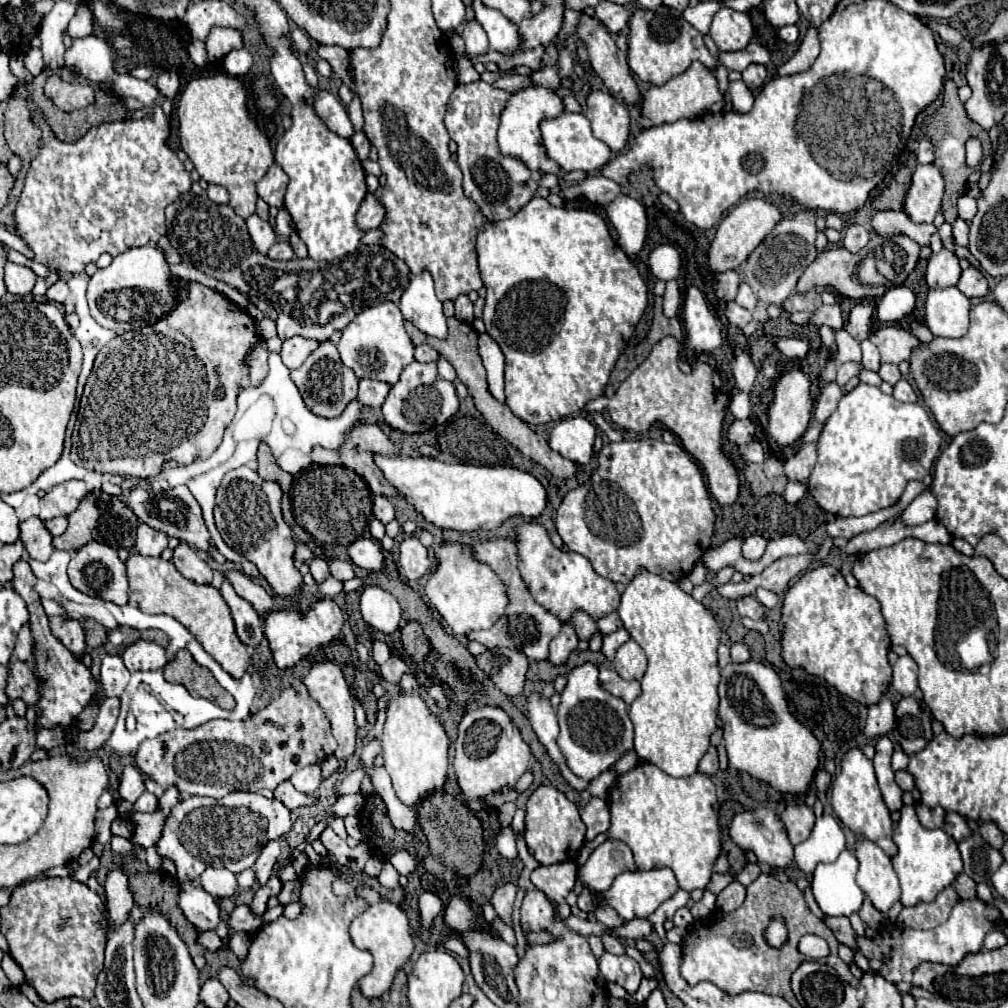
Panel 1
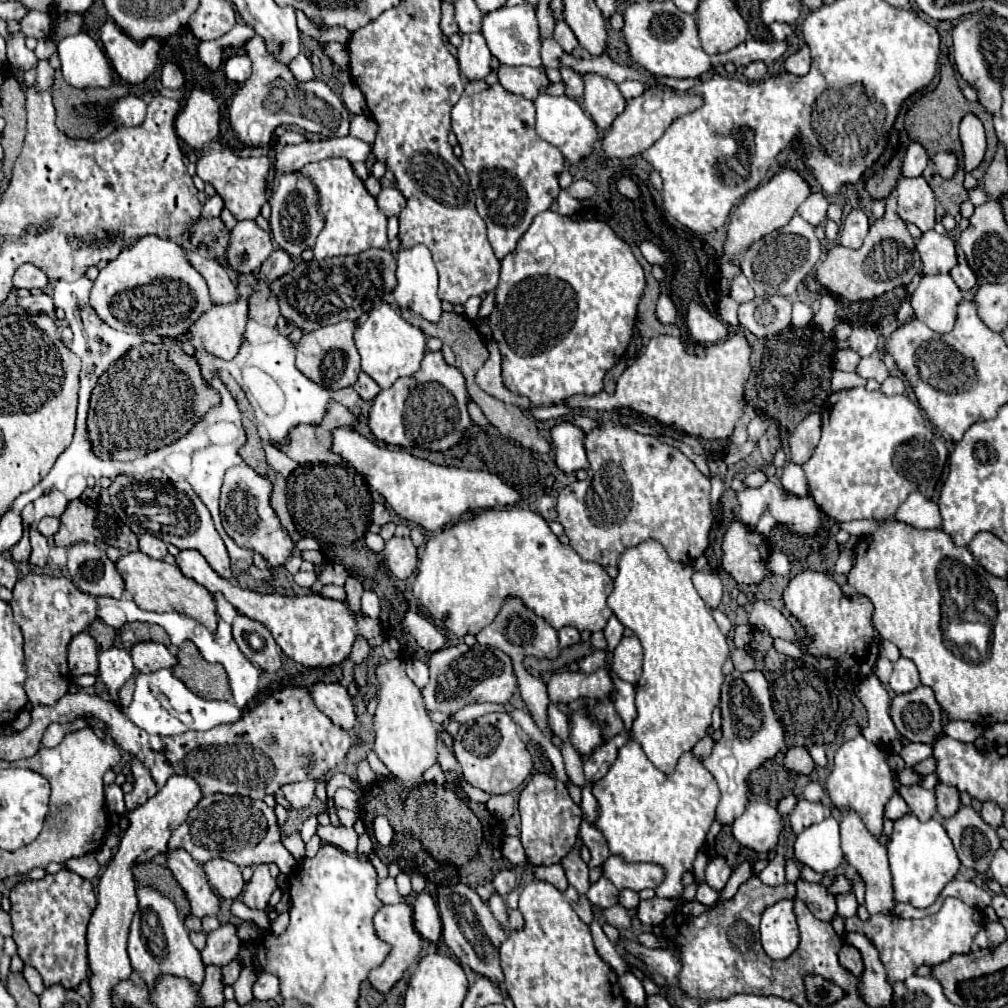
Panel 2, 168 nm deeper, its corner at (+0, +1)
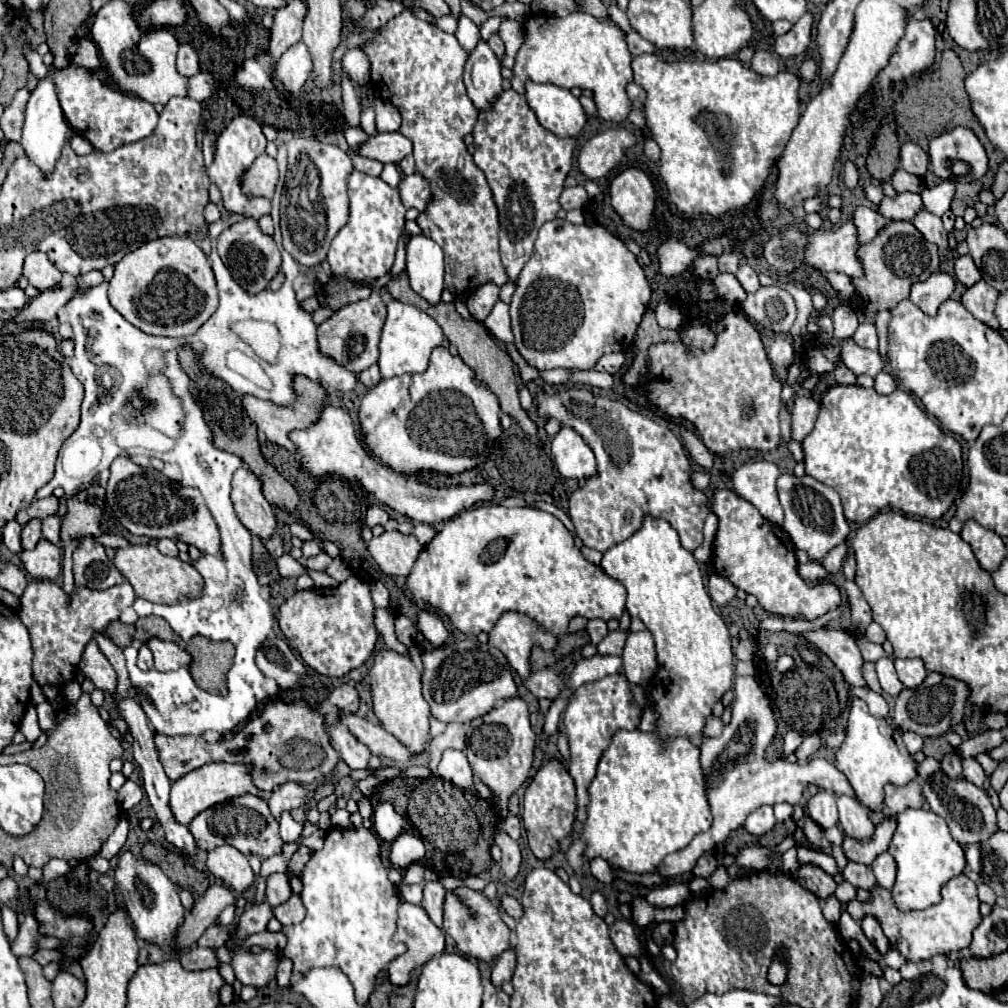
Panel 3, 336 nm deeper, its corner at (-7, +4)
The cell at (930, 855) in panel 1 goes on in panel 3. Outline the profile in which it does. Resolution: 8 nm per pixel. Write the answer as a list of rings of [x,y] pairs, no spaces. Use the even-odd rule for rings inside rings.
[[[925,807],[905,809],[897,815],[897,829],[889,843],[889,853],[897,863],[897,879],[891,895],[901,911],[929,909],[937,905],[941,901],[941,887],[949,879],[961,875],[965,867],[963,847],[951,837],[945,819]]]

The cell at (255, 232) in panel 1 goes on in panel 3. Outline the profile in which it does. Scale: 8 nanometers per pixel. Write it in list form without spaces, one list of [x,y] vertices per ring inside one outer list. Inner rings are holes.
[[[243,219],[233,225],[229,225],[217,239],[217,251],[225,267],[231,271],[233,279],[249,291],[249,295],[257,295],[267,289],[269,281],[279,273],[281,269],[281,253],[275,245],[273,237],[261,233],[259,223],[255,219]]]

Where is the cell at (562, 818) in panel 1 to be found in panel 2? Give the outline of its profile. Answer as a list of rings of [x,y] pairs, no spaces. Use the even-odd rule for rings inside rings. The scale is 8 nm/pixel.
[[[534,774],[526,788],[520,792],[520,838],[526,850],[530,864],[534,866],[548,866],[558,864],[576,844],[582,824],[582,808],[570,798],[566,786],[548,776],[548,774]]]

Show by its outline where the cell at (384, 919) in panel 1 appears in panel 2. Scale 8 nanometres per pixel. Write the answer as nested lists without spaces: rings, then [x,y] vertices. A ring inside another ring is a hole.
[[[404,902],[394,904],[394,906],[382,906],[382,908],[376,912],[376,916],[374,916],[374,928],[376,928],[378,938],[382,938],[386,944],[390,944],[392,950],[390,950],[388,958],[384,960],[384,964],[370,972],[368,980],[370,980],[370,984],[372,984],[374,990],[386,994],[386,992],[402,978],[404,970],[416,960],[416,956],[418,956],[418,952],[420,952],[420,948],[422,948],[422,938],[420,938],[420,934],[418,934],[416,928],[414,928],[412,908],[410,908],[408,904],[404,904]]]

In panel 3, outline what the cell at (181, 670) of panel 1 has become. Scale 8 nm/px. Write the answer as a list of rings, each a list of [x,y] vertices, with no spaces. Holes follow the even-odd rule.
[[[193,637],[187,643],[187,653],[193,657],[191,663],[193,681],[209,693],[225,695],[227,693],[225,677],[233,665],[235,655],[233,643],[231,641],[215,643],[205,637]]]

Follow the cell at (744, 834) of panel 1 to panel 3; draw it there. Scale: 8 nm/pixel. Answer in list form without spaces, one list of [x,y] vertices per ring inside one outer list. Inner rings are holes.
[[[769,805],[755,809],[745,821],[745,829],[751,835],[763,835],[769,829],[773,829],[773,825],[775,825],[775,815],[773,815],[773,807],[769,807]]]

